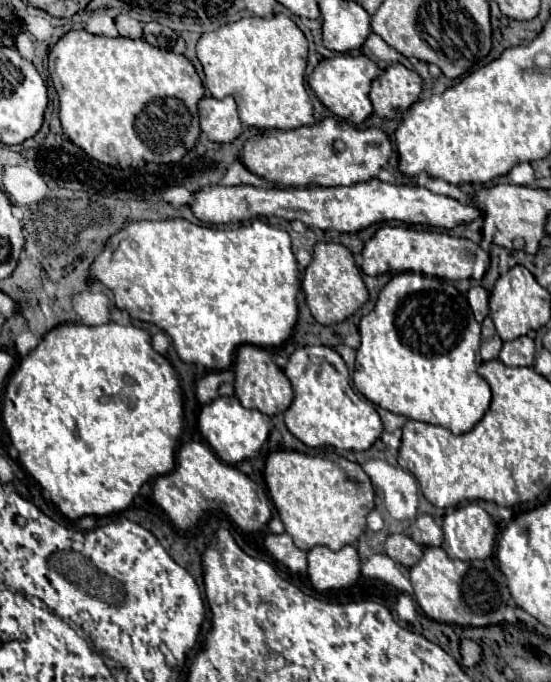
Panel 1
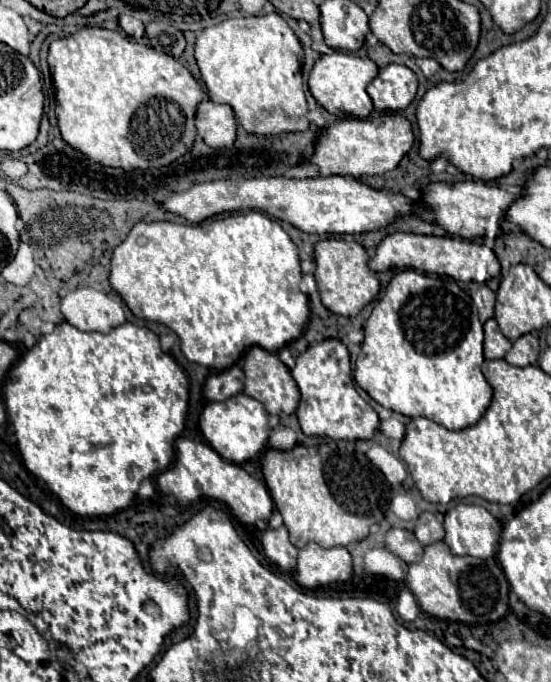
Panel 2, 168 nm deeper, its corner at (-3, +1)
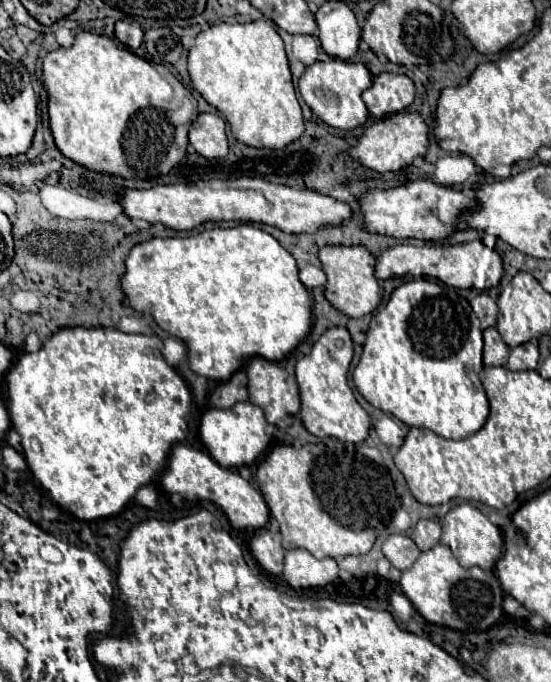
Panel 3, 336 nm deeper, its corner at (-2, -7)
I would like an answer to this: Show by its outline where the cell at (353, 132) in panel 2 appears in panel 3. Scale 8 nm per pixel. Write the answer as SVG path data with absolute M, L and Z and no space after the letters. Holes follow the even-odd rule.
M392 114L368 126L364 134L356 138L354 146L348 150L348 156L358 160L364 168L386 174L410 166L414 158L426 154L426 146L428 146L428 126L420 118L420 114Z

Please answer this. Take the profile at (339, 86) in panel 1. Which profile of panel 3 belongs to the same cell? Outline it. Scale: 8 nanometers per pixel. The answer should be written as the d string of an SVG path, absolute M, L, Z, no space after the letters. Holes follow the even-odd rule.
M332 58L330 62L314 62L300 78L298 90L310 110L328 126L350 130L362 126L368 120L368 108L362 102L362 92L372 86L370 70L360 62L348 62Z

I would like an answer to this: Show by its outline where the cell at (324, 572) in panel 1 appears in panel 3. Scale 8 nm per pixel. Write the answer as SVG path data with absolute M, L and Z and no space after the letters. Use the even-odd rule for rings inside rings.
M288 550L284 556L284 578L292 588L316 588L338 580L334 558L316 560L308 550Z

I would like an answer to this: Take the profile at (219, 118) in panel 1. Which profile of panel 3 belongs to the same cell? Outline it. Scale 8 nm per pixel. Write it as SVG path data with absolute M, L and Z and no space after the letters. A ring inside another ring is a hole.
M198 114L190 126L190 144L204 158L226 158L228 156L228 138L226 122L218 114Z

